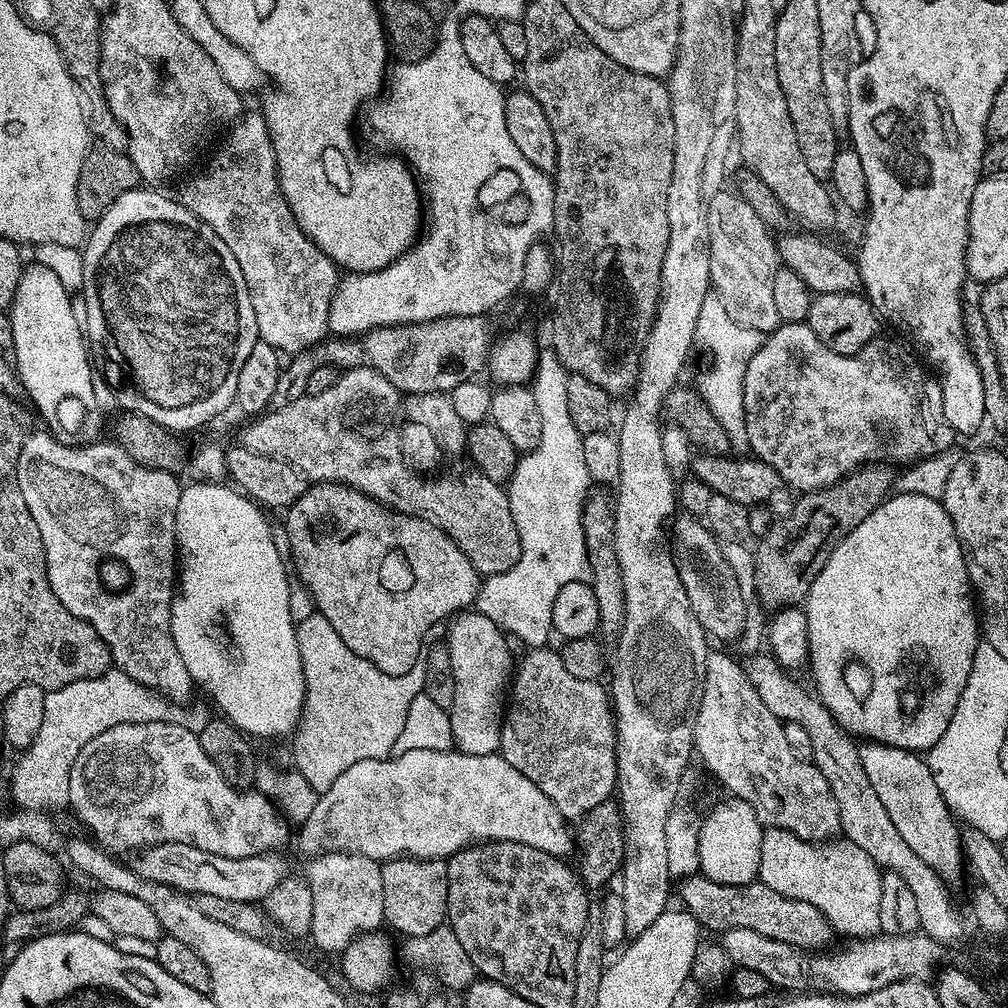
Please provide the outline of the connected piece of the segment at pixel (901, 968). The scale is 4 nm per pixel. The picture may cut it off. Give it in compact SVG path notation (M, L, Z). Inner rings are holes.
M730 930L723 933L722 943L726 954L732 959L736 968L754 970L754 974L762 974L762 978L766 978L773 989L787 990L792 994L800 994L808 989L815 990L820 994L833 992L842 996L865 996L878 990L884 984L892 983L893 980L911 978L927 981L937 971L938 965L941 963L939 960L946 952L945 945L939 944L934 938L923 934L877 934L867 938L853 939L849 943L852 944L849 948L840 948L837 952L820 950L815 954L808 955L805 955L799 948L792 948L786 942L766 938L766 934L757 934L755 930Z

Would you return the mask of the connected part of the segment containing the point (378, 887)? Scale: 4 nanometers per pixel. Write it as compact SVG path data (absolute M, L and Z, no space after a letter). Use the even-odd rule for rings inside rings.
M325 852L307 861L306 881L313 892L313 920L310 940L324 952L343 953L346 946L366 932L375 932L384 924L384 895L382 894L382 874L380 864L368 857L348 852Z

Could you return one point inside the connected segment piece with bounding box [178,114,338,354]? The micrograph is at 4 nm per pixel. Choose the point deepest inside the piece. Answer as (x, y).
(291, 281)

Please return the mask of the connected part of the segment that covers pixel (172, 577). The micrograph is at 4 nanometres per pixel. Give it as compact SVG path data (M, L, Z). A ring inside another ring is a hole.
M29 431L24 440L18 454L18 486L42 533L48 581L58 602L62 602L74 618L82 618L94 626L110 646L130 646L135 640L168 640L172 633L174 589L178 584L176 511L182 484L171 476L171 471L139 464L123 444L88 442L77 446L57 438L51 431L43 431ZM109 560L119 560L129 570L134 569L127 588L109 590L104 587L102 565Z

